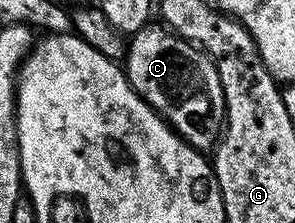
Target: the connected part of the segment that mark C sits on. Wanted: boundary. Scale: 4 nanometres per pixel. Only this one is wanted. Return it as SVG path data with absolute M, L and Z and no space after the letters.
M149 23L129 38L124 56L126 78L192 148L213 150L226 120L224 91L215 58L191 41L185 41L173 29L167 29L165 24L157 24Z

